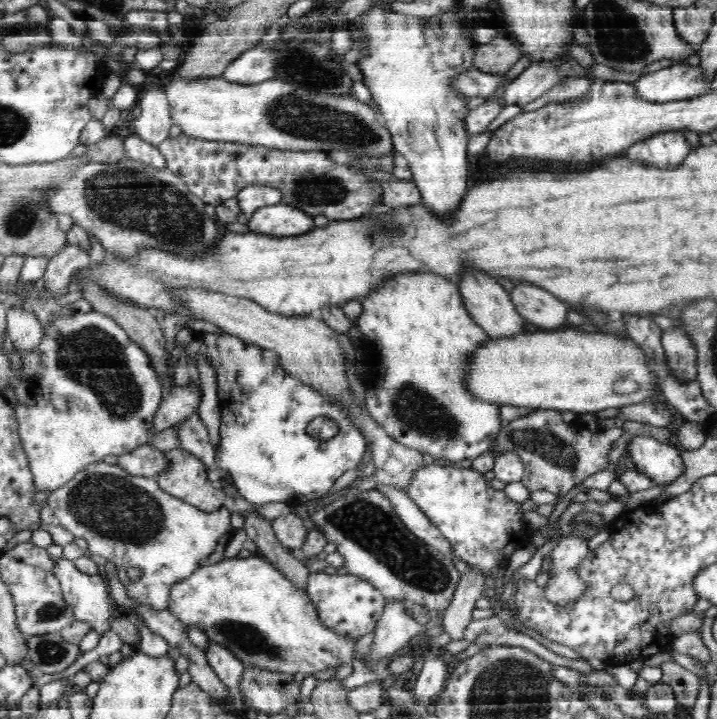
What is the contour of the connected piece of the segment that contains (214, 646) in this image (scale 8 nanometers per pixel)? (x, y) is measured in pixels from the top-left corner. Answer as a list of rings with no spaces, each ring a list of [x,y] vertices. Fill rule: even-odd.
[[[208,641],[210,646],[206,646],[204,650],[206,659],[210,667],[218,675],[218,678],[229,687],[237,687],[245,667],[234,657],[232,652],[220,646],[214,641]]]

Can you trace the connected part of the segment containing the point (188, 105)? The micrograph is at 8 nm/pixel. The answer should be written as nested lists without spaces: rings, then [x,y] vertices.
[[[223,77],[197,78],[196,81],[183,78],[178,82],[170,82],[164,93],[168,96],[172,120],[184,130],[184,134],[197,139],[239,142],[266,148],[299,150],[316,148],[320,152],[338,150],[338,152],[354,152],[364,159],[386,156],[393,149],[389,130],[376,118],[377,108],[359,102],[353,96],[332,96],[309,91],[276,78],[246,85],[232,83]]]

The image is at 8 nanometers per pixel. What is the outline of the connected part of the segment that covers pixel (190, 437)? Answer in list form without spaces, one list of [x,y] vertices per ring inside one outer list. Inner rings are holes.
[[[199,416],[180,421],[176,425],[176,433],[178,433],[180,446],[184,450],[200,457],[207,468],[216,470],[216,449],[210,444],[208,429]]]

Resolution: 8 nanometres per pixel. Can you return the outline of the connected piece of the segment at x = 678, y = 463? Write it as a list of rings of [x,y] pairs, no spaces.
[[[633,436],[627,442],[627,456],[634,462],[637,471],[654,478],[656,485],[672,482],[686,471],[676,444],[660,443],[654,437]]]

